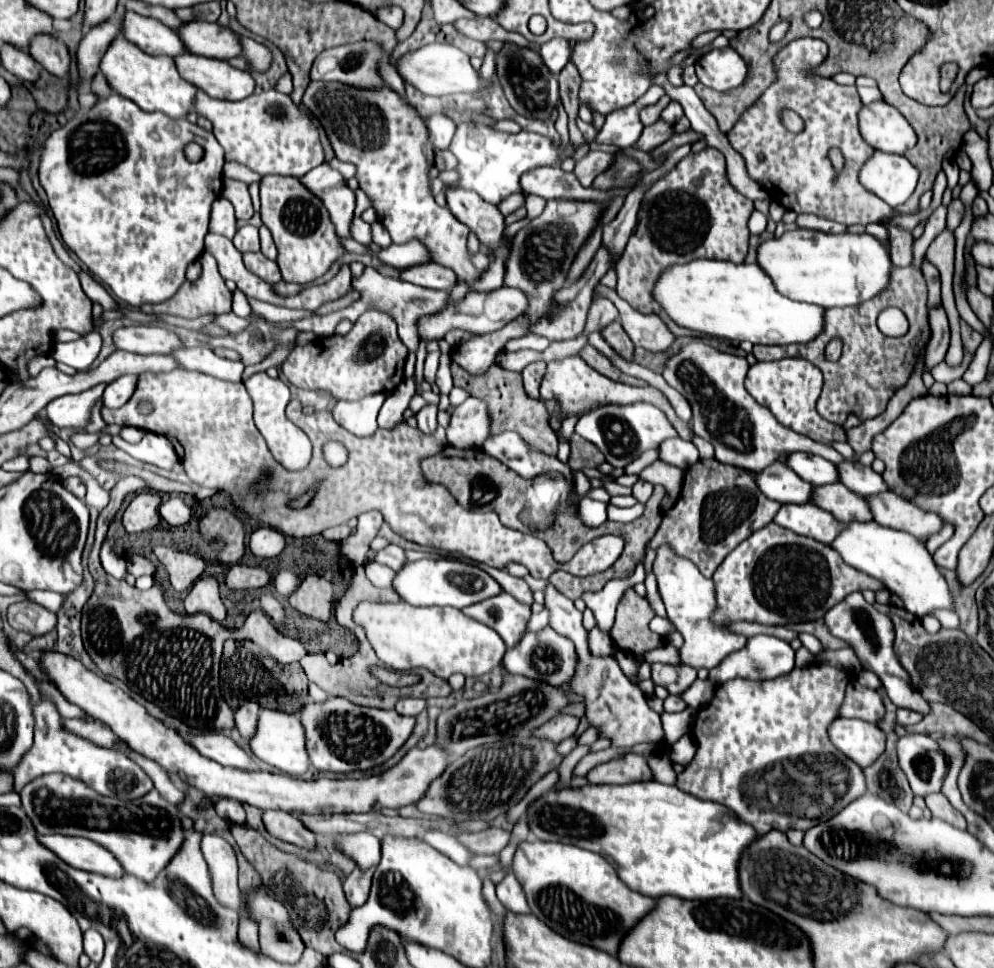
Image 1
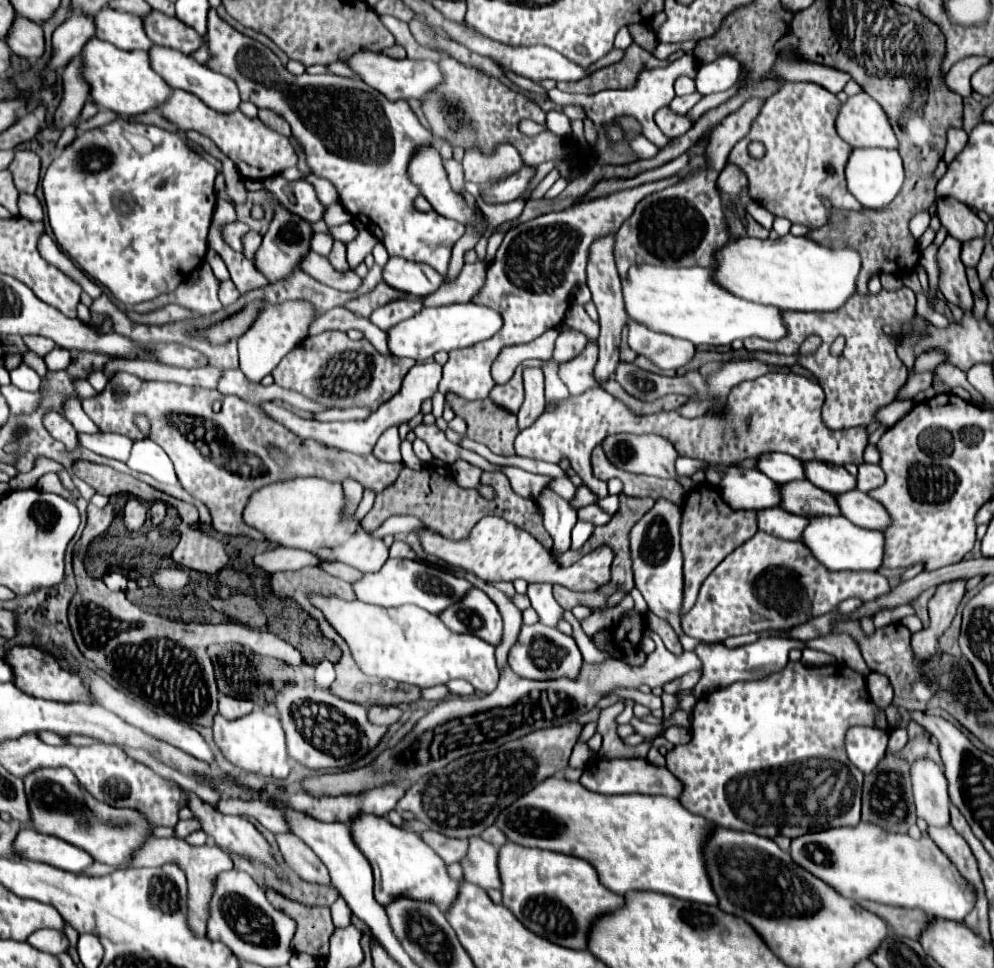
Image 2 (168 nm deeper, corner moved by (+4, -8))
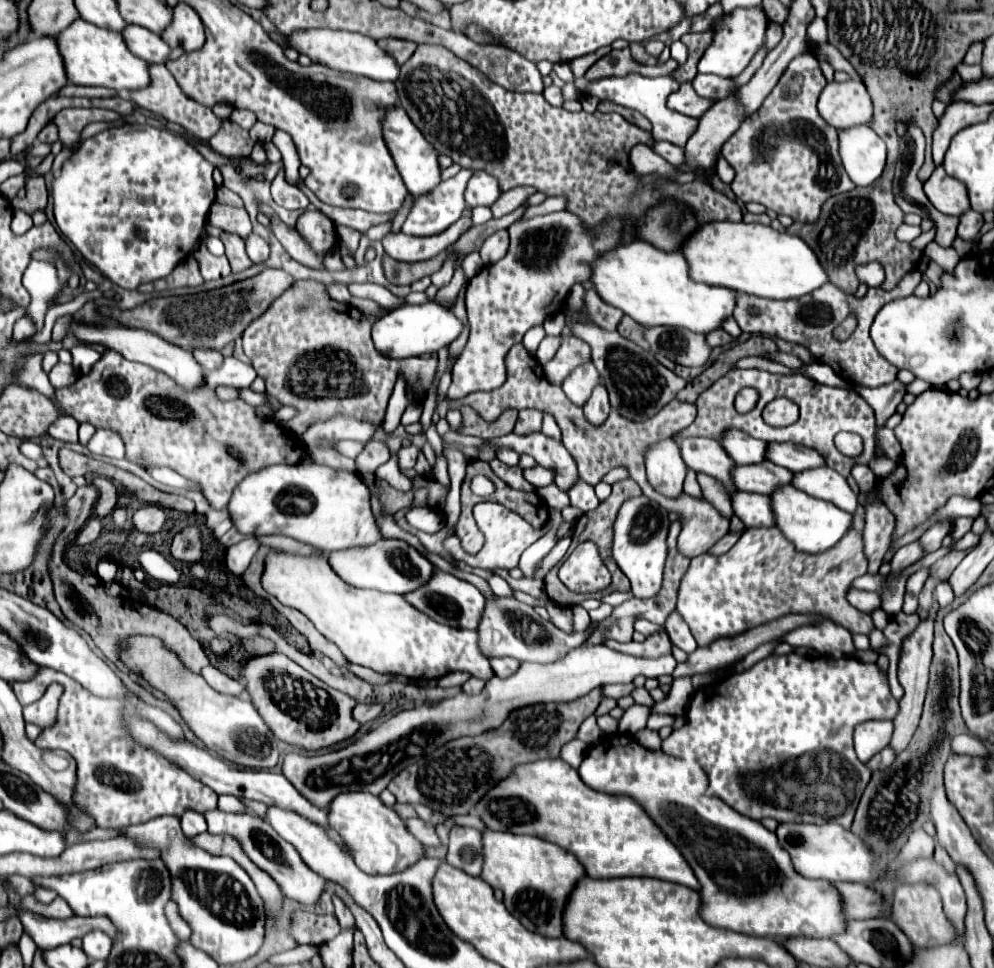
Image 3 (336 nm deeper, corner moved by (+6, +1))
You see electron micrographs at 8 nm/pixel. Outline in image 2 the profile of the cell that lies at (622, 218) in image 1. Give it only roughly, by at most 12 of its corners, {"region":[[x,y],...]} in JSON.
{"region":[[615,235],[589,249],[587,285],[599,313],[595,375],[609,379],[619,363],[627,323],[613,263]]}

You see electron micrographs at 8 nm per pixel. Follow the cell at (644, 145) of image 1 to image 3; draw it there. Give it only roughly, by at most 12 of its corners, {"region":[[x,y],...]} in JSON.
{"region":[[681,84],[667,106],[685,116],[701,118],[711,102]]}

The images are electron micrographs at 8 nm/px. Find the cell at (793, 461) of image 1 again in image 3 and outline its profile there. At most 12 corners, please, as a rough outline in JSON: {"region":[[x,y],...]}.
{"region":[[741,430],[719,442],[737,464],[765,460],[767,444]]}

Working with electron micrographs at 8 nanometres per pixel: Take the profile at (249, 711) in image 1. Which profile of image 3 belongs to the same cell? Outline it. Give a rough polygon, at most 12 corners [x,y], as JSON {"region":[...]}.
{"region":[[205,666],[201,676],[221,694],[241,696],[241,682],[229,678],[213,666]]}

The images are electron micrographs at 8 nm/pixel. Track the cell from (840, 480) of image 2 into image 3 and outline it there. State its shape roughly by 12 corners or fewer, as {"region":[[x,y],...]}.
{"region":[[769,442],[767,460],[791,472],[825,466],[793,442]]}

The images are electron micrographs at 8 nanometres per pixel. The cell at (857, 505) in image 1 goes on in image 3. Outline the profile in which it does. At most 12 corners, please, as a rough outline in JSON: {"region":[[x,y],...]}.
{"region":[[771,462],[735,466],[739,490],[771,494],[793,472]]}

